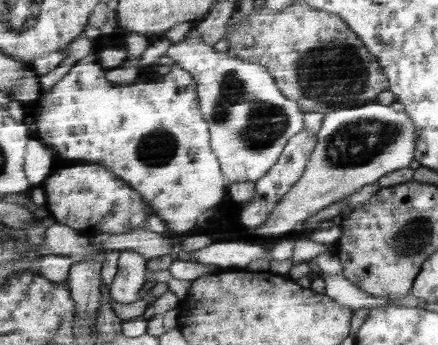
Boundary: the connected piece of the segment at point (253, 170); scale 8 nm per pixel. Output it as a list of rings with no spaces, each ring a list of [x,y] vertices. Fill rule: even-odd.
[[[198,21],[191,24],[182,41],[169,48],[166,56],[194,75],[210,125],[211,145],[230,183],[258,183],[278,164],[288,141],[305,129],[301,104],[282,92],[271,70],[262,63],[216,51],[200,36]]]

